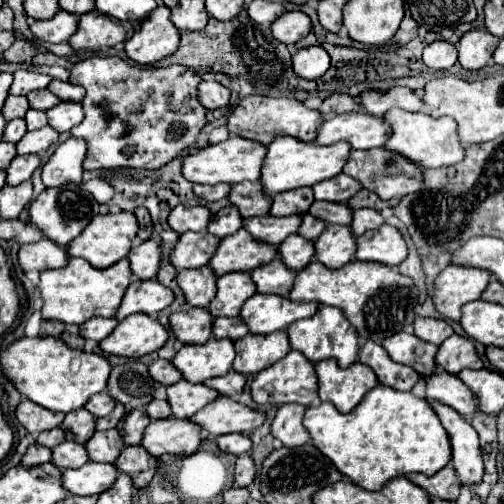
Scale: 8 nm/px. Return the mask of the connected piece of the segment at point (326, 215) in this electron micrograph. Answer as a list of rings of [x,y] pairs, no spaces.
[[[314,202],[308,210],[312,216],[324,220],[326,224],[342,224],[348,226],[352,222],[352,210],[348,204],[332,204],[332,202]]]

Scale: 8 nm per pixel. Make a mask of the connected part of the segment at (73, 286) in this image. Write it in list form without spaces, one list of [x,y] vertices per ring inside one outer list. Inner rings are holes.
[[[70,258],[64,268],[44,270],[40,272],[38,292],[42,298],[42,320],[58,320],[62,324],[76,324],[102,316],[112,318],[122,302],[122,296],[130,284],[130,266],[128,260],[120,260],[106,270],[98,270],[90,266],[84,258]]]

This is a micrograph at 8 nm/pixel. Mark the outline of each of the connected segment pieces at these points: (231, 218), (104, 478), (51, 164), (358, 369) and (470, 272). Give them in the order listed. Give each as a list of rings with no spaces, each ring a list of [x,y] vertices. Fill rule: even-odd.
[[[226,206],[222,208],[218,214],[214,214],[208,222],[208,232],[218,236],[218,238],[224,238],[224,236],[230,236],[234,232],[238,232],[242,228],[242,216],[240,212],[234,208],[234,206]]]
[[[88,462],[78,470],[64,470],[62,484],[70,494],[76,494],[76,496],[102,494],[112,486],[112,482],[116,480],[116,474],[118,470],[114,464]]]
[[[68,138],[62,142],[48,162],[42,166],[42,182],[44,186],[60,186],[68,182],[82,182],[82,162],[86,156],[86,144],[78,138]]]
[[[320,360],[314,364],[320,388],[320,400],[332,402],[340,412],[350,412],[360,404],[366,392],[378,386],[376,374],[366,364],[354,362],[346,370],[336,360]]]
[[[448,266],[434,280],[432,302],[434,308],[448,320],[460,320],[460,308],[466,302],[478,300],[490,282],[490,274],[478,268]]]

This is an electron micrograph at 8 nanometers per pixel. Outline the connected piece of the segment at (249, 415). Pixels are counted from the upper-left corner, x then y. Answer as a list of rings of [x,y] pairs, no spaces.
[[[218,396],[190,418],[190,422],[198,424],[202,430],[214,436],[230,432],[252,432],[254,428],[262,426],[264,420],[264,414],[224,396]]]

